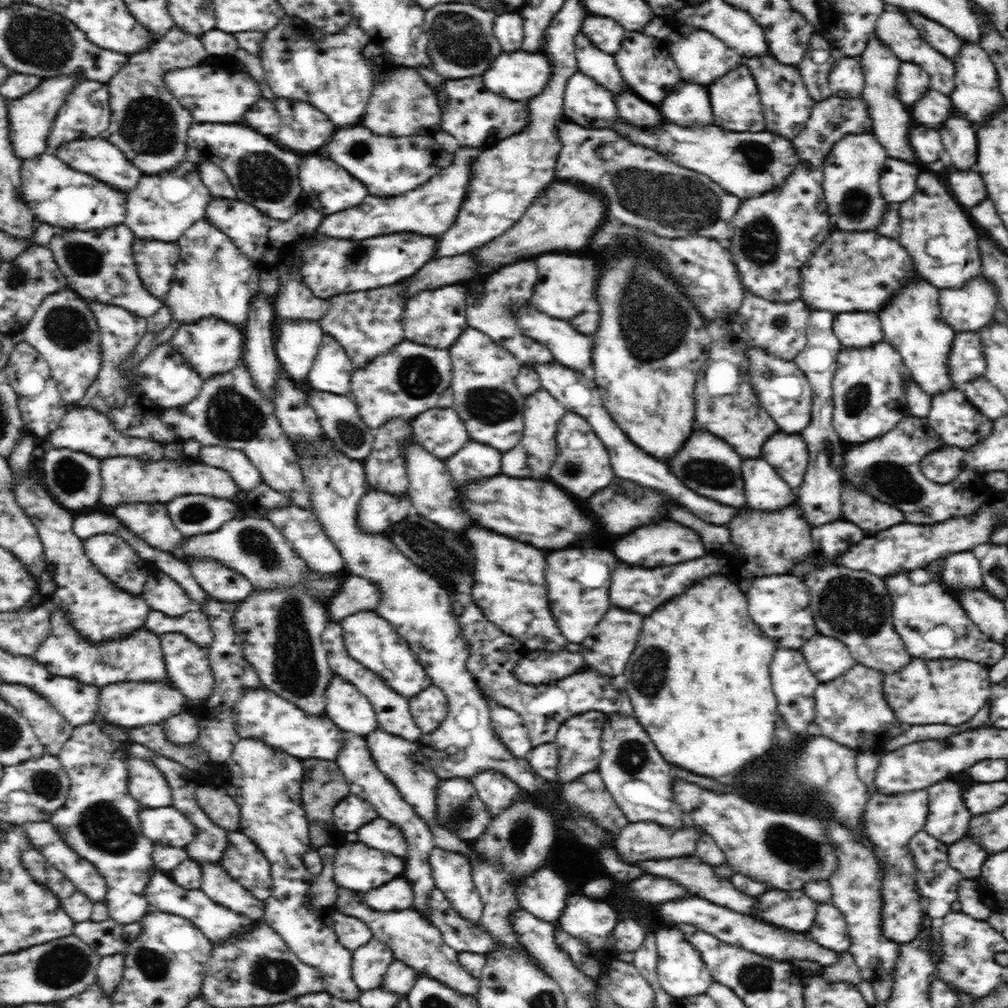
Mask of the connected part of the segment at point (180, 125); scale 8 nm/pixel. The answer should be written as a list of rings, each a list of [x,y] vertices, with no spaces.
[[[174,26],[148,50],[130,56],[126,66],[106,82],[108,90],[112,90],[112,98],[108,94],[112,124],[108,126],[108,132],[104,132],[104,138],[116,144],[143,174],[171,171],[178,166],[178,162],[188,162],[188,152],[192,152],[188,140],[188,129],[193,123],[192,114],[176,102],[162,74],[172,68],[200,66],[206,56],[208,54],[196,36],[188,36]]]

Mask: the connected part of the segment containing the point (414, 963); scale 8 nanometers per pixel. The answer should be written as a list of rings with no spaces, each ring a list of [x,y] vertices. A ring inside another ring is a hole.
[[[342,890],[338,895],[334,911],[340,911],[345,915],[364,920],[368,924],[368,928],[372,928],[373,936],[391,948],[395,959],[412,967],[416,971],[417,977],[432,977],[432,979],[448,985],[448,988],[459,992],[461,995],[475,996],[476,992],[479,992],[479,980],[464,970],[458,958],[459,952],[448,946],[444,942],[440,929],[432,925],[413,907],[396,911],[376,912],[366,908],[364,904],[360,904],[356,892]]]

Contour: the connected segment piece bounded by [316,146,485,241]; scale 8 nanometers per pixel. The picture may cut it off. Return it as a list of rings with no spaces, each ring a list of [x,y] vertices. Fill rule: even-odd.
[[[461,146],[455,152],[455,161],[448,170],[440,170],[436,176],[432,176],[430,182],[422,184],[420,188],[394,198],[382,198],[368,196],[364,204],[358,204],[356,208],[348,208],[344,212],[326,216],[320,228],[316,230],[318,237],[344,238],[350,241],[374,239],[378,236],[392,235],[400,232],[420,233],[421,236],[440,237],[444,234],[458,218],[466,186],[470,184],[470,174],[473,173],[470,166],[484,151],[484,148],[473,148]]]

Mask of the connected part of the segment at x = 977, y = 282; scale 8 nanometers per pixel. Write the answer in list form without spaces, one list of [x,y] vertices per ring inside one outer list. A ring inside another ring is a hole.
[[[980,276],[957,289],[939,289],[939,306],[942,319],[957,333],[982,328],[1000,307],[996,287]]]

